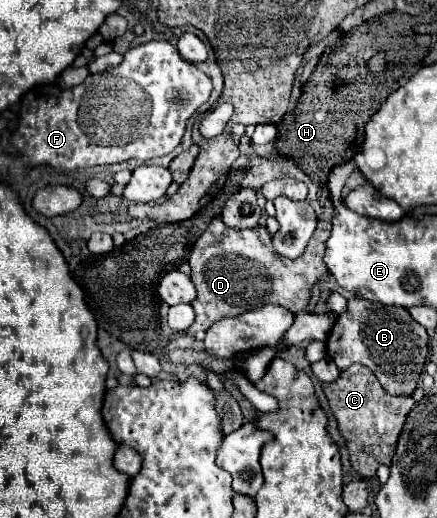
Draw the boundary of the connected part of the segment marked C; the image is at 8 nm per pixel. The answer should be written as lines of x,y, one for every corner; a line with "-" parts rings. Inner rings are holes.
358,363
342,371
336,381
322,383
322,387
330,401
330,409
338,419
340,433
348,443
352,467
366,479
376,477
380,465
390,465
400,431
416,401
412,397
394,397
386,393
374,373

